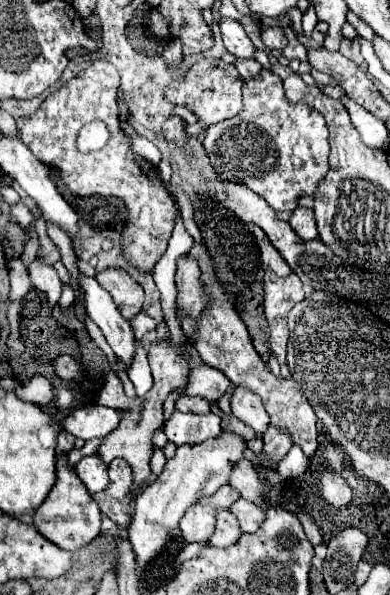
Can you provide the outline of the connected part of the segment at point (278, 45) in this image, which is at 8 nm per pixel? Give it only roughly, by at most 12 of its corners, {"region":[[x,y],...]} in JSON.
{"region":[[280,25],[262,29],[268,49],[284,49],[288,39]]}

